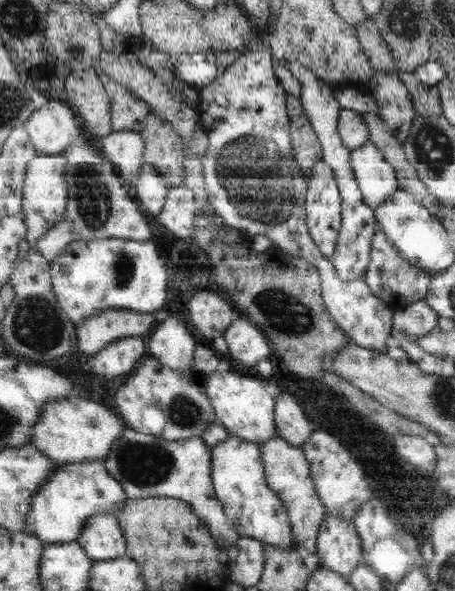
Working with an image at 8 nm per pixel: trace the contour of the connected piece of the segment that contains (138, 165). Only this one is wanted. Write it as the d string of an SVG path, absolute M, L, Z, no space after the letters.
M111 131L100 140L103 158L114 164L126 184L139 177L144 163L146 145L141 133Z

